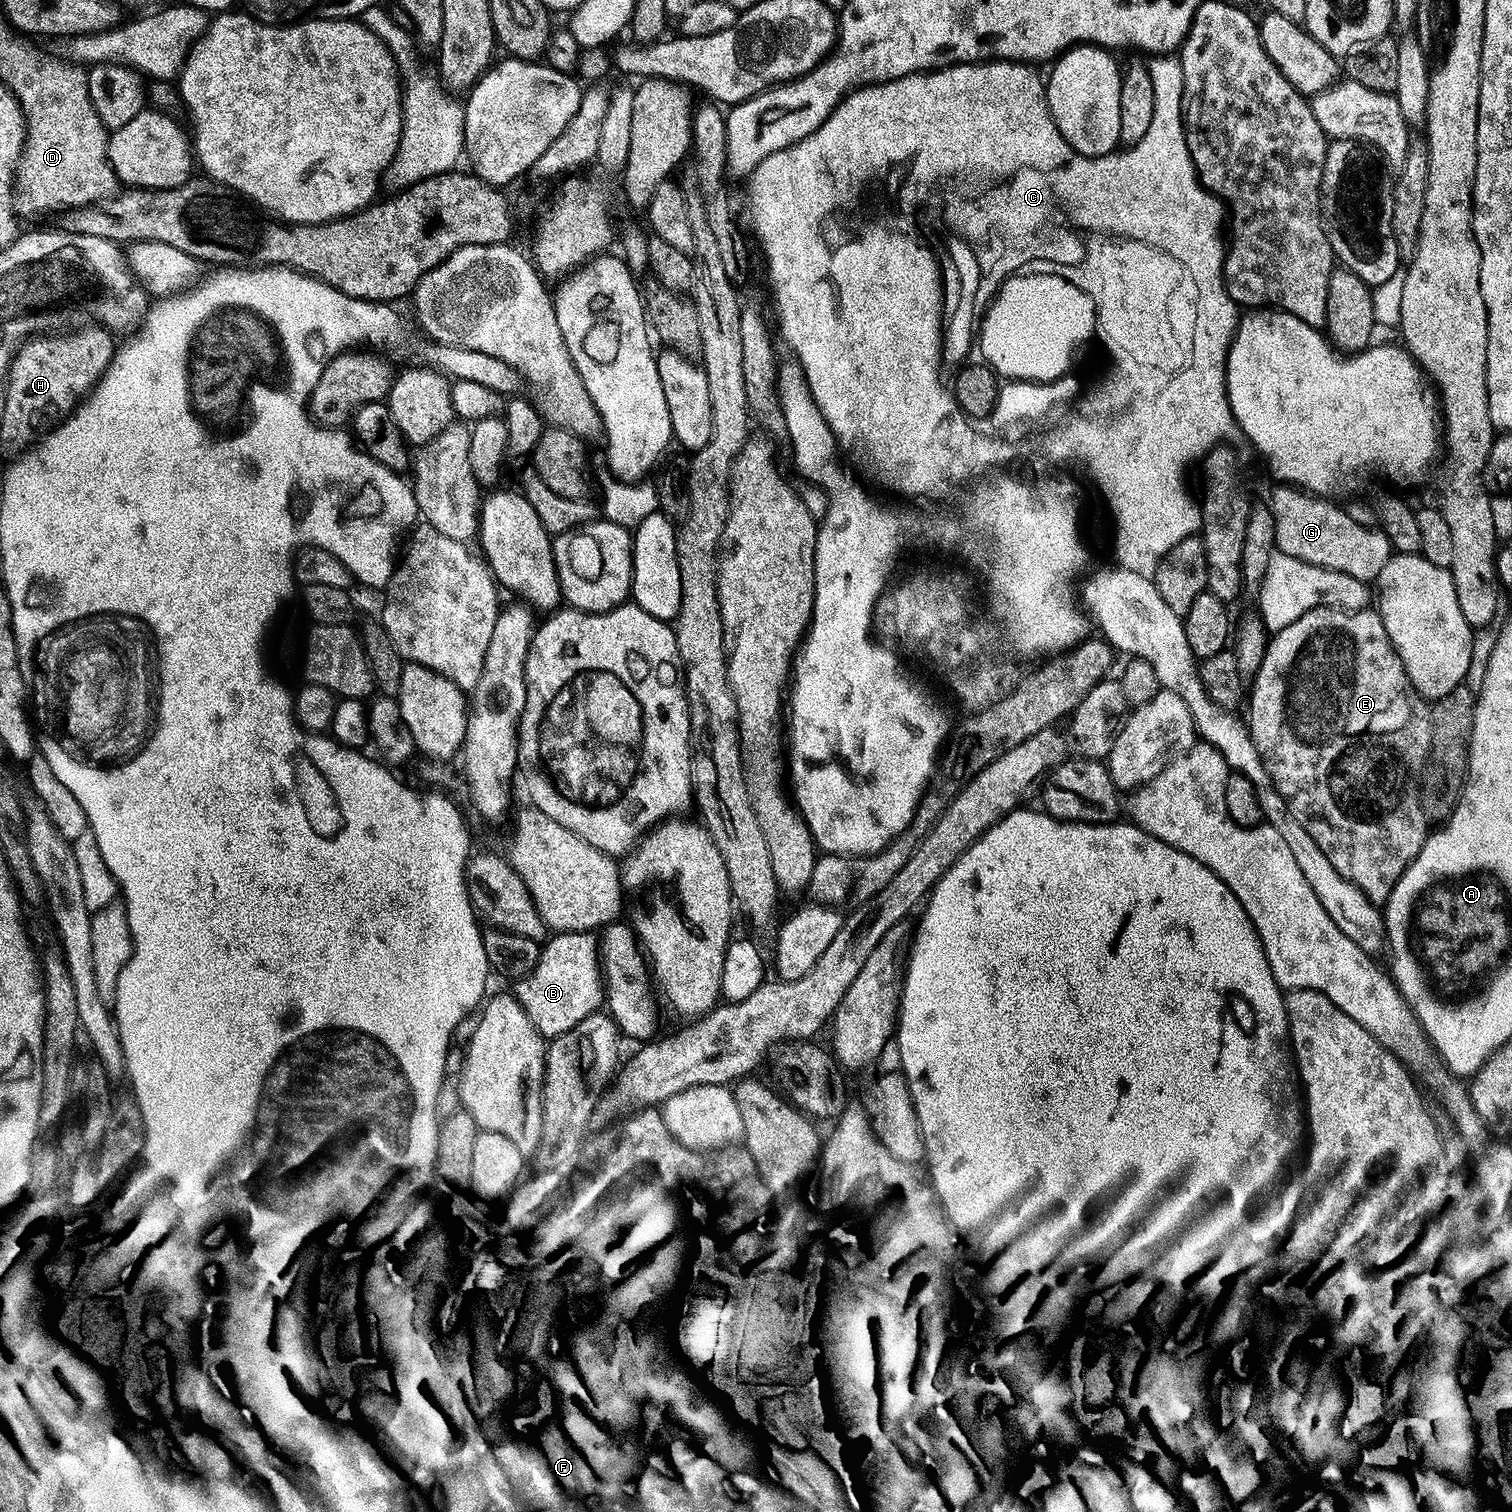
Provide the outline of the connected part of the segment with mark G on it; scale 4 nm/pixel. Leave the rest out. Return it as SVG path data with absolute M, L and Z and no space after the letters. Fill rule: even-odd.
M1280 486L1273 494L1270 507L1274 514L1277 549L1314 566L1340 571L1365 582L1375 581L1382 566L1394 555L1388 536L1379 527L1360 526L1340 504L1331 504L1320 496L1323 495L1295 486Z

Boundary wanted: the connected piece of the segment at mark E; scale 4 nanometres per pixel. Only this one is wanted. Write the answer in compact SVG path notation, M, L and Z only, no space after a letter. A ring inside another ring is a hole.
M1329 606L1310 609L1297 621L1290 623L1267 641L1264 657L1260 668L1254 673L1254 679L1256 681L1253 684L1251 681L1250 697L1246 702L1246 708L1248 704L1246 723L1251 729L1252 738L1263 758L1267 775L1272 782L1275 781L1273 782L1275 789L1284 795L1290 810L1300 819L1302 826L1309 831L1310 836L1322 848L1322 852L1326 854L1326 858L1330 860L1330 864L1341 878L1360 887L1374 905L1383 905L1390 898L1398 878L1402 878L1404 871L1414 862L1414 858L1420 853L1430 835L1428 816L1424 813L1423 802L1420 801L1420 771L1423 770L1428 756L1430 760L1434 749L1432 746L1432 709L1429 701L1425 700L1410 682L1402 658L1398 658L1386 634L1386 626L1382 622L1379 611L1368 606L1352 611Z

